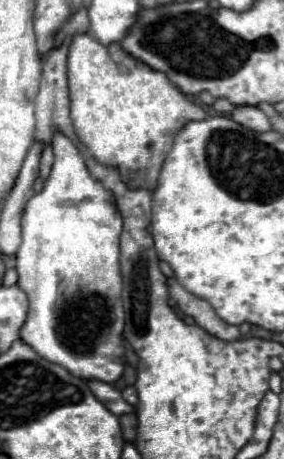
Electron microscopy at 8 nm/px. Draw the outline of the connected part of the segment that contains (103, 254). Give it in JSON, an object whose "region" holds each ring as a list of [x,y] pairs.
{"region":[[[54,130],[52,132],[52,142],[50,142],[52,150],[54,150],[54,164],[50,170],[50,176],[44,180],[44,188],[42,192],[34,194],[28,204],[26,210],[22,214],[22,244],[20,250],[16,252],[16,272],[18,272],[18,286],[28,294],[30,300],[30,310],[28,310],[28,318],[20,330],[20,338],[40,356],[46,358],[48,362],[60,364],[64,366],[70,374],[74,374],[76,378],[84,378],[84,380],[100,380],[100,382],[108,382],[114,384],[122,372],[124,372],[124,353],[125,348],[122,342],[122,330],[124,330],[124,306],[122,306],[122,272],[118,266],[118,234],[122,232],[122,218],[118,218],[118,208],[114,206],[114,196],[110,194],[110,190],[106,190],[96,178],[90,176],[84,158],[80,154],[80,150],[76,148],[76,144],[66,138],[62,132]]]}

